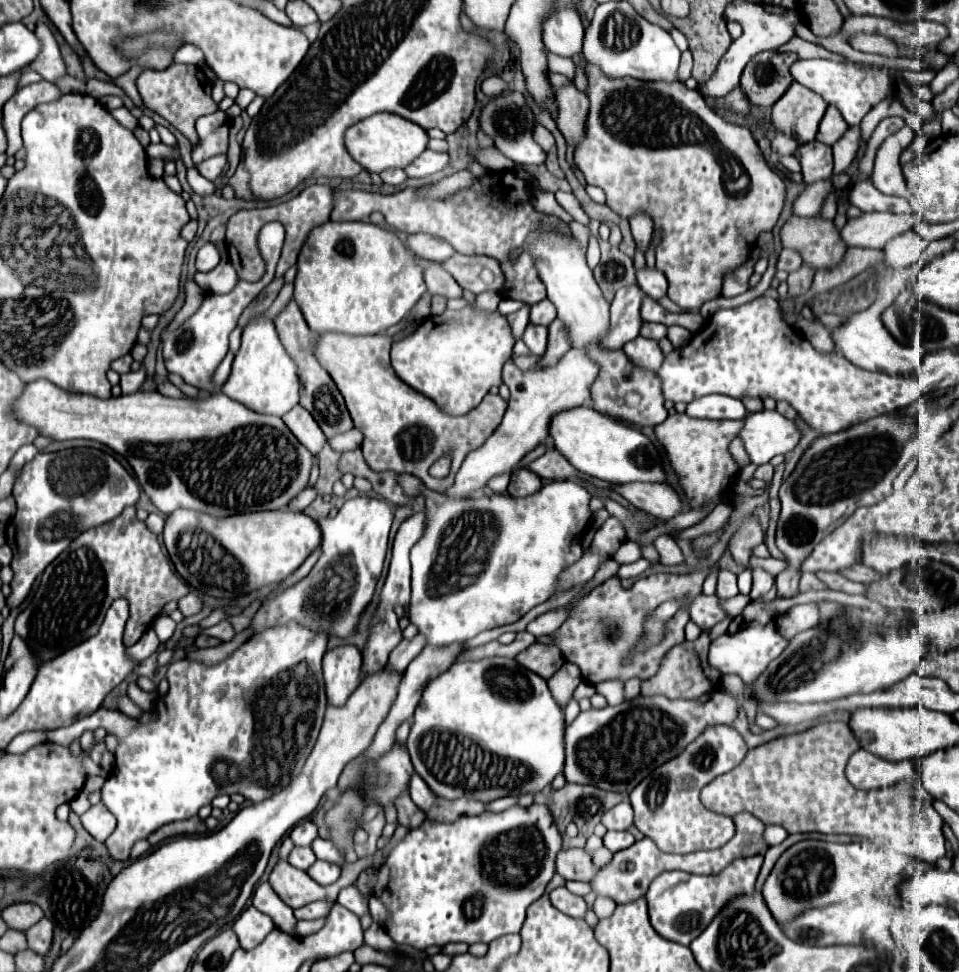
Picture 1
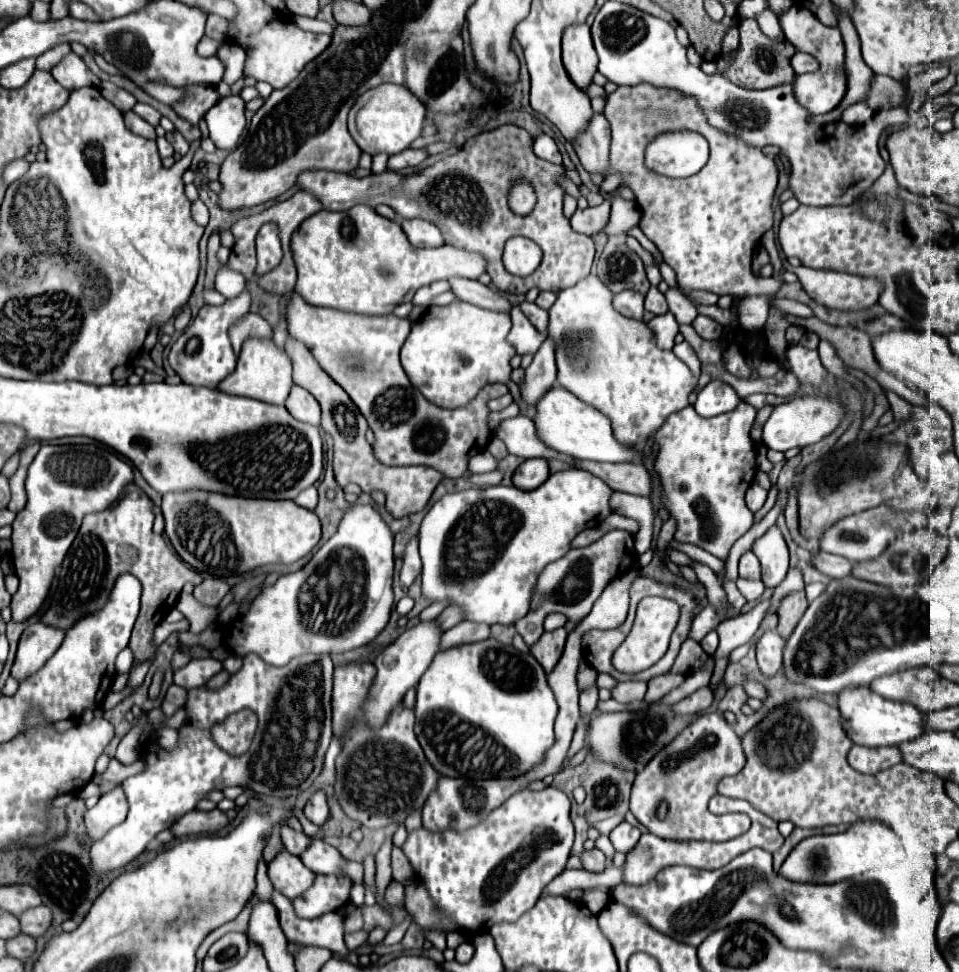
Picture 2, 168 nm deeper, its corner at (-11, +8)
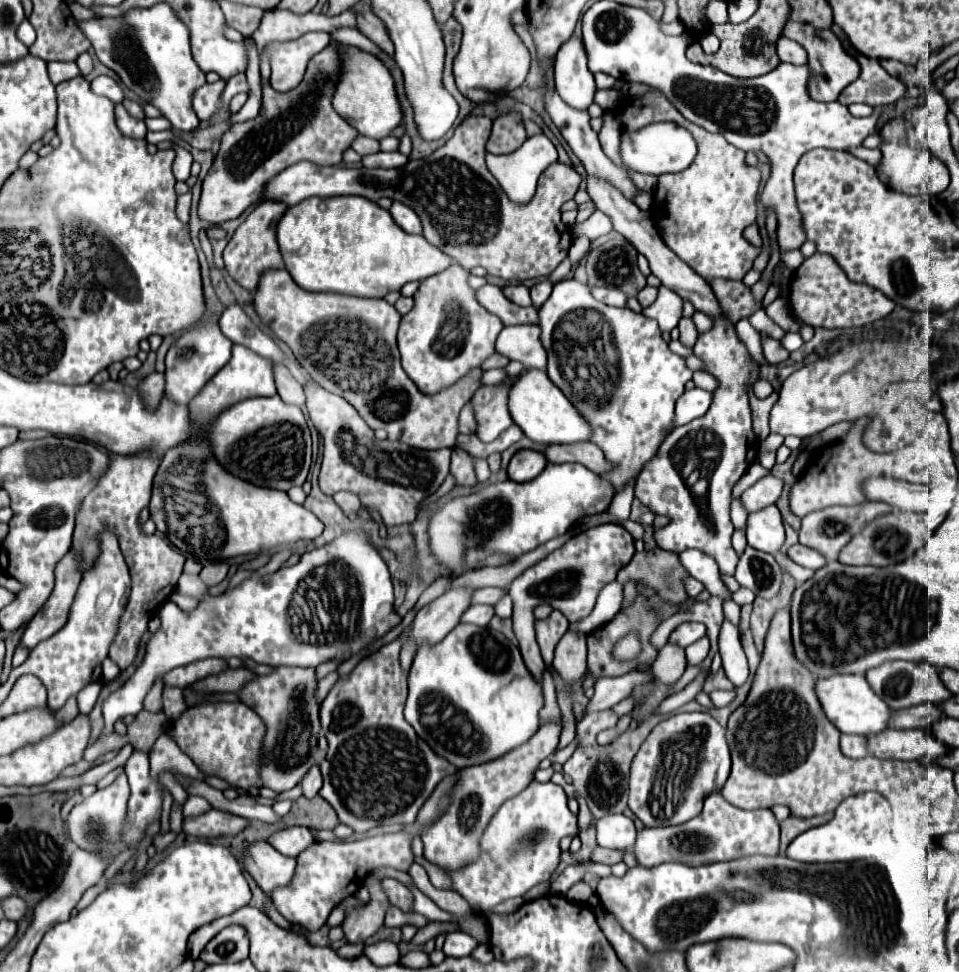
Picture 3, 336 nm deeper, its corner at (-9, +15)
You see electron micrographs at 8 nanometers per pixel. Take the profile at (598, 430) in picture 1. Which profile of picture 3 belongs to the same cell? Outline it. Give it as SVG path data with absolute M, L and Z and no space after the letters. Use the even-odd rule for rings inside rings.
M530 369L522 371L514 385L508 391L508 411L512 421L524 431L524 435L536 443L550 445L550 443L574 443L574 441L588 441L590 439L590 425L574 405L564 397L564 393L548 379L546 371Z

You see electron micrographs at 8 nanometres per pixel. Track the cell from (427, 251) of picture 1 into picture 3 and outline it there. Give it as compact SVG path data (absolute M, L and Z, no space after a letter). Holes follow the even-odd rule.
M394 201L388 211L390 211L392 219L396 221L396 225L402 227L406 233L422 233L422 225L418 221L418 215L408 205Z

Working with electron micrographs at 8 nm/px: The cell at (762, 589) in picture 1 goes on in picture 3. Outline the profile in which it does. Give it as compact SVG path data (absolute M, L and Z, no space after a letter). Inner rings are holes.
M768 505L748 515L746 539L750 547L764 553L774 553L782 549L784 525L782 525L782 515L776 505Z

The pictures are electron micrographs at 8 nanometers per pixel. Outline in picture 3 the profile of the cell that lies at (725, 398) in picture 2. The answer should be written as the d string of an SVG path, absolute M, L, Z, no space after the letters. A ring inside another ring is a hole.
M690 389L676 401L676 425L690 423L696 417L702 417L712 401L712 393L704 389Z

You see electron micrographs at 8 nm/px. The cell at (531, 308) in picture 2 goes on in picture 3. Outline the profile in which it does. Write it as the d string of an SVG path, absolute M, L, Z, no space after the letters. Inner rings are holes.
M508 285L508 287L502 287L502 293L504 293L512 303L516 303L516 305L522 305L522 307L532 305L528 287L524 287L524 285Z

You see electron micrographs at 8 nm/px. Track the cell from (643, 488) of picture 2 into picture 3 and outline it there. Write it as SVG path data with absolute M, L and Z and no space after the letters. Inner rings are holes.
M586 441L548 445L544 457L548 463L556 463L556 465L580 463L594 473L604 473L606 469L610 469L610 463L604 459L604 453L594 443L586 443Z

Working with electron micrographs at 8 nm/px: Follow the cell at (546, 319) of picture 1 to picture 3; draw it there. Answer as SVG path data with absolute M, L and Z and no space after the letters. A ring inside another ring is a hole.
M540 281L534 287L530 287L530 297L532 297L534 307L542 307L544 301L550 297L550 291L552 291L552 283L550 281Z

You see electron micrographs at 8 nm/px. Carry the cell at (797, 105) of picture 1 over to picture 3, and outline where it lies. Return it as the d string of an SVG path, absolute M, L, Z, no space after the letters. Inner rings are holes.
M786 25L784 35L798 41L808 51L808 65L810 65L810 81L808 91L810 97L816 101L836 101L844 87L860 75L860 65L854 57L850 57L838 37L830 29L810 29L810 25Z

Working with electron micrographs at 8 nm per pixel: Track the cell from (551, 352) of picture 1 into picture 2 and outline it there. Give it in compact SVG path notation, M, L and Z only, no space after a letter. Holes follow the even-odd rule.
M548 336L540 350L534 354L532 364L526 368L524 386L520 388L522 400L526 404L538 402L556 382L556 372L556 344L552 336Z

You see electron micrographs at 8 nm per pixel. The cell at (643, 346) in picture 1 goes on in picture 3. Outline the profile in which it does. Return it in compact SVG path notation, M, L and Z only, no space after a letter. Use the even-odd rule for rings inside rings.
M660 287L658 289L658 299L650 307L646 307L642 313L648 319L658 321L660 331L672 331L682 317L682 303L684 301L674 291L666 289L666 287Z

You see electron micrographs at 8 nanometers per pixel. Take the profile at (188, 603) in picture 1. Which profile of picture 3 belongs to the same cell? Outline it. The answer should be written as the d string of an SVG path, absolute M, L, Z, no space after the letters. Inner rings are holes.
M218 561L218 563L206 565L206 567L200 571L200 577L202 577L202 581L210 587L210 585L218 585L218 583L226 577L226 573L228 573L226 561Z

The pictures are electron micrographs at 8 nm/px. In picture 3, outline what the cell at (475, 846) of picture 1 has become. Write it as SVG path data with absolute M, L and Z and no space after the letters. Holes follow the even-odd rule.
M532 781L524 791L520 791L510 801L506 801L496 811L496 815L492 817L490 825L486 827L486 831L480 839L482 855L478 857L478 861L460 871L450 873L454 891L460 893L472 907L480 907L482 911L486 911L486 909L496 907L504 899L526 895L526 891L530 891L532 887L546 883L552 877L552 873L556 871L558 861L560 861L560 847L558 847L560 839L566 835L574 837L578 833L578 817L568 809L566 801L568 799L566 799L566 793L562 787L558 787L554 783L540 783L540 781Z

